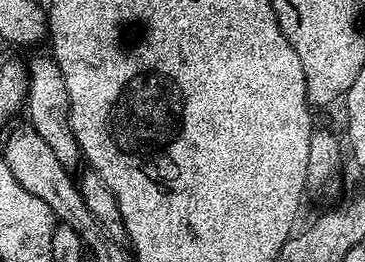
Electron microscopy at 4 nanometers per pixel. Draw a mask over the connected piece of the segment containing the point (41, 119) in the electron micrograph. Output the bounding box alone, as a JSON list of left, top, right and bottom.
[23,53,82,171]

